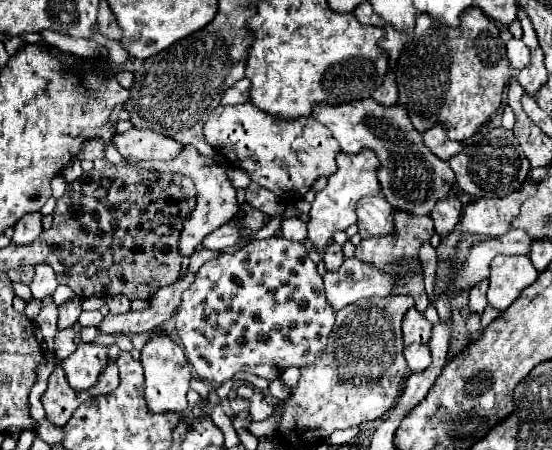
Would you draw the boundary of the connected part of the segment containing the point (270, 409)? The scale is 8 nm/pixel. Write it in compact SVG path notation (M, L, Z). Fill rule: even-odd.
M240 387L240 395L250 399L250 413L252 413L252 419L254 421L262 421L266 419L268 415L274 413L274 405L276 405L276 399L264 395L264 393L248 393L248 387Z

